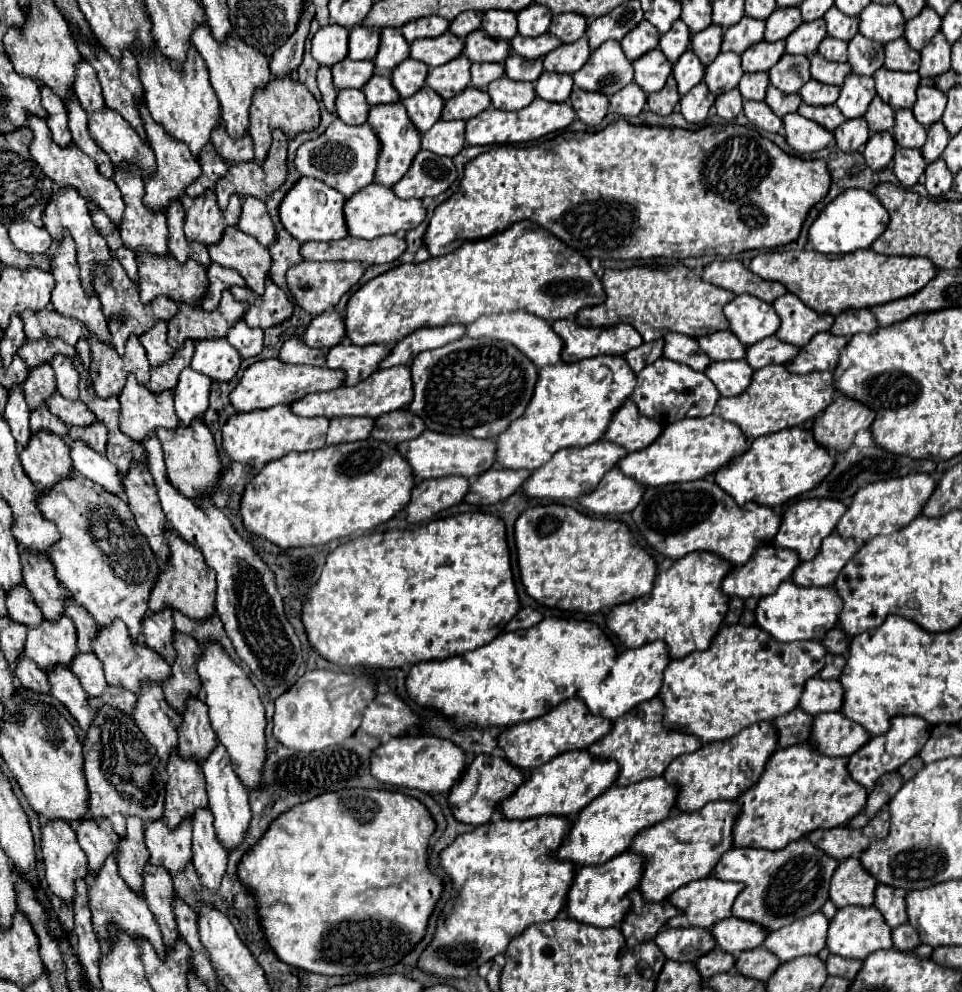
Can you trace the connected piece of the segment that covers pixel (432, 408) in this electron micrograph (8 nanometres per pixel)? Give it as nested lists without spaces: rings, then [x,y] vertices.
[[[471,339],[423,351],[411,365],[415,397],[409,411],[419,415],[427,429],[439,433],[465,433],[495,439],[523,415],[537,383],[537,367],[511,343],[497,339]]]

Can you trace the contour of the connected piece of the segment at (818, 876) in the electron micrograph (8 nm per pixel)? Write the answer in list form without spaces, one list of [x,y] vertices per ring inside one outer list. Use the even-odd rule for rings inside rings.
[[[801,837],[799,841],[791,841],[785,849],[779,851],[733,847],[717,863],[715,877],[723,881],[745,883],[745,889],[739,893],[733,905],[735,917],[755,921],[769,931],[777,931],[795,919],[819,911],[825,905],[829,899],[831,875],[835,873],[837,865],[837,859],[823,855],[823,851],[811,845],[807,837]]]

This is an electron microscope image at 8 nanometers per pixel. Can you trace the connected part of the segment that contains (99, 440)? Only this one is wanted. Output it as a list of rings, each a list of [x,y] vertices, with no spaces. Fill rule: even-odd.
[[[93,423],[91,427],[85,427],[85,429],[73,427],[69,433],[71,433],[71,439],[83,439],[91,449],[95,449],[99,453],[105,453],[107,427],[103,427],[103,423]]]

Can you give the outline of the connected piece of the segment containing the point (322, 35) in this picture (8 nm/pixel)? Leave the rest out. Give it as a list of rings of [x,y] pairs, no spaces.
[[[327,25],[321,27],[313,41],[311,41],[311,55],[321,65],[335,65],[347,57],[349,47],[349,29],[339,25]]]

